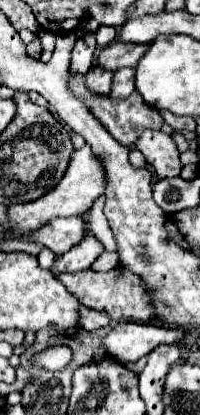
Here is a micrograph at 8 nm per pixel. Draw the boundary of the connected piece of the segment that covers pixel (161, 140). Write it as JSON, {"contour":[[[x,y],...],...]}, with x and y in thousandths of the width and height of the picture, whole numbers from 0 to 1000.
{"contour":[[[735,311],[675,349],[805,431],[875,427],[905,417],[915,398],[895,383],[895,359],[855,335],[855,325],[825,325],[815,316]]]}

